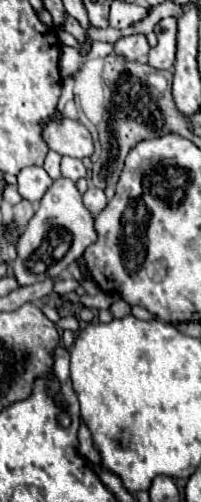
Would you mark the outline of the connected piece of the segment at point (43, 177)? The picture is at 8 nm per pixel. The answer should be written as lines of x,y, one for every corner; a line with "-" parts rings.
27,166
17,174
17,184
19,184
19,194
25,200
37,204
51,188
53,180
41,166

